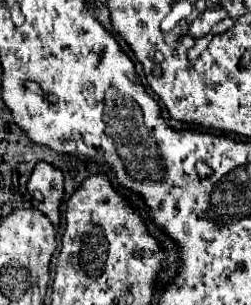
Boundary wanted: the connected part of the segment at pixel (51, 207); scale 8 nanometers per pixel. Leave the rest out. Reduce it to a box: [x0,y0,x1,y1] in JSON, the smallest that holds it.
[28,161,64,227]

